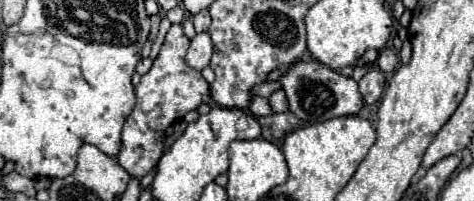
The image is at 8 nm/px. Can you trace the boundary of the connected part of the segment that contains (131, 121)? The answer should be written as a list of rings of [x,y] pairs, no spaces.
[[[171,25],[165,35],[165,41],[159,49],[159,55],[153,59],[153,67],[141,77],[141,83],[135,87],[137,103],[129,119],[125,121],[121,139],[121,151],[117,155],[119,165],[131,175],[141,179],[147,175],[159,161],[165,141],[167,127],[181,119],[187,111],[197,109],[201,103],[209,103],[209,85],[197,69],[191,69],[185,63],[185,53],[189,49],[189,39],[183,33],[181,25]]]

